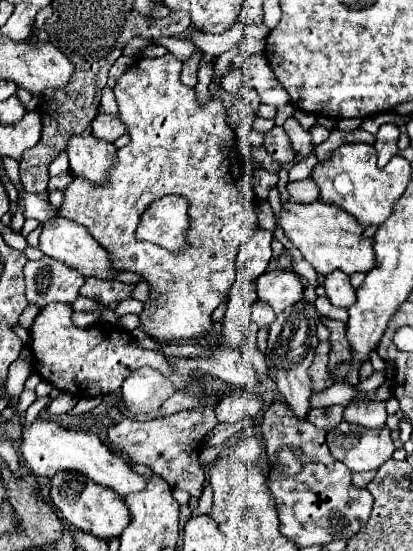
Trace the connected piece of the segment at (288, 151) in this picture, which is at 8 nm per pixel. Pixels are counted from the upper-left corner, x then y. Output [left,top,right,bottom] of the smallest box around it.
[263,126,295,164]

